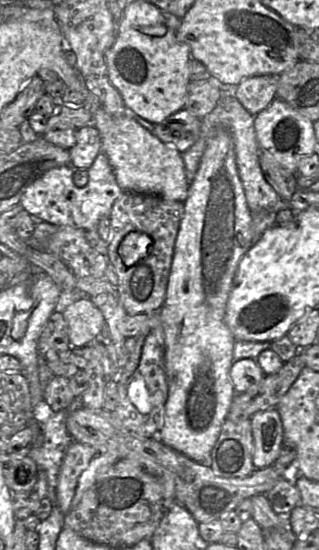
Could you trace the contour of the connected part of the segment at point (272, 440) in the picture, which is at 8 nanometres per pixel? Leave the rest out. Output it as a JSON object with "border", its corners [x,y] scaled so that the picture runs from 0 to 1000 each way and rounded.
{"border":[[[868,742],[809,747],[784,758],[799,853],[824,853],[859,844],[890,800],[887,775]]]}

